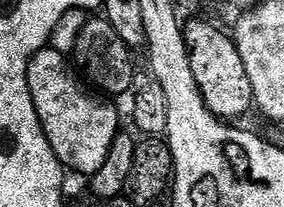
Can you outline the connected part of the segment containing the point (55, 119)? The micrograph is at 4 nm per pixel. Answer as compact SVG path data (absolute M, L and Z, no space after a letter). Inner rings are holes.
M43 47L28 62L30 97L34 101L38 121L46 133L46 141L50 141L50 149L54 149L58 161L69 172L77 171L84 177L90 177L98 173L106 162L106 153L110 153L110 145L114 145L114 137L122 127L120 115L110 104L103 103L108 101L97 97L91 90L84 91L85 84L78 78L69 56L67 59L54 47Z

